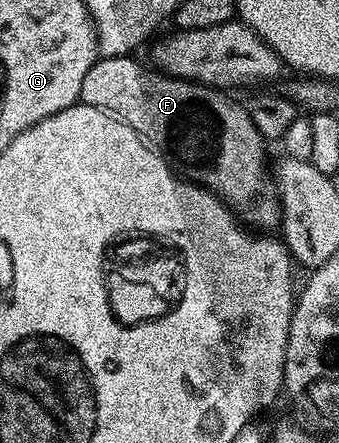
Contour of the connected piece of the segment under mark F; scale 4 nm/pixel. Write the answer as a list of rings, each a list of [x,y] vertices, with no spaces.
[[[133,55],[128,56],[102,56],[92,66],[92,70],[88,70],[88,74],[84,74],[84,82],[80,86],[80,94],[78,95],[81,103],[88,106],[96,106],[105,112],[111,112],[112,115],[117,116],[119,120],[124,121],[128,126],[132,126],[132,130],[138,133],[171,168],[179,177],[185,178],[187,181],[195,184],[201,184],[202,187],[207,188],[222,199],[223,204],[234,213],[235,217],[243,225],[249,226],[254,230],[274,230],[282,223],[282,204],[278,201],[278,189],[276,187],[275,177],[272,175],[272,168],[266,165],[266,148],[268,148],[267,141],[262,139],[260,130],[256,130],[256,126],[252,126],[252,118],[246,113],[245,107],[240,103],[237,104],[233,100],[233,95],[227,94],[225,91],[217,88],[209,88],[206,84],[195,84],[192,80],[180,80],[176,76],[167,76],[158,70],[151,70],[145,68],[140,61],[134,60]]]

